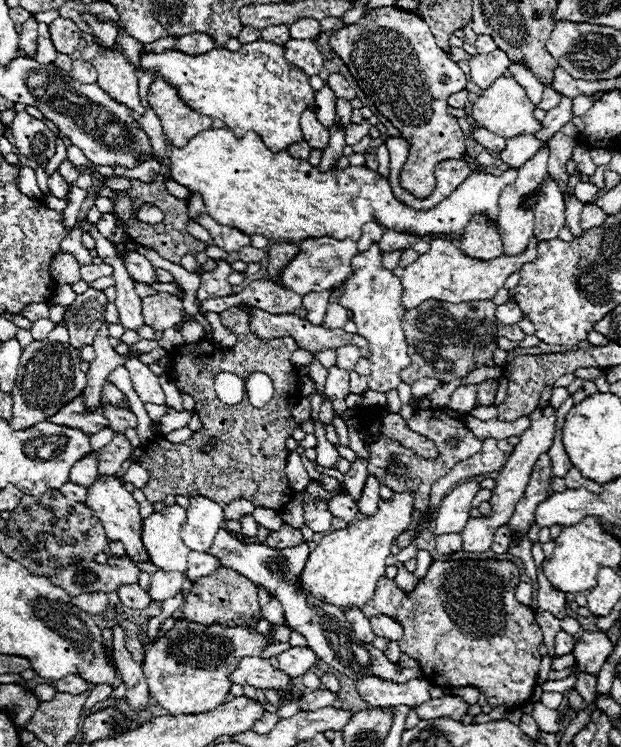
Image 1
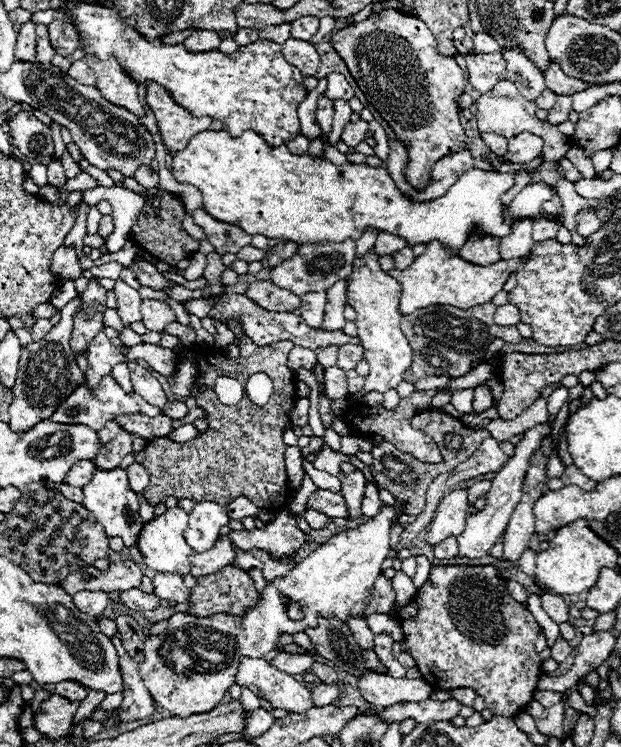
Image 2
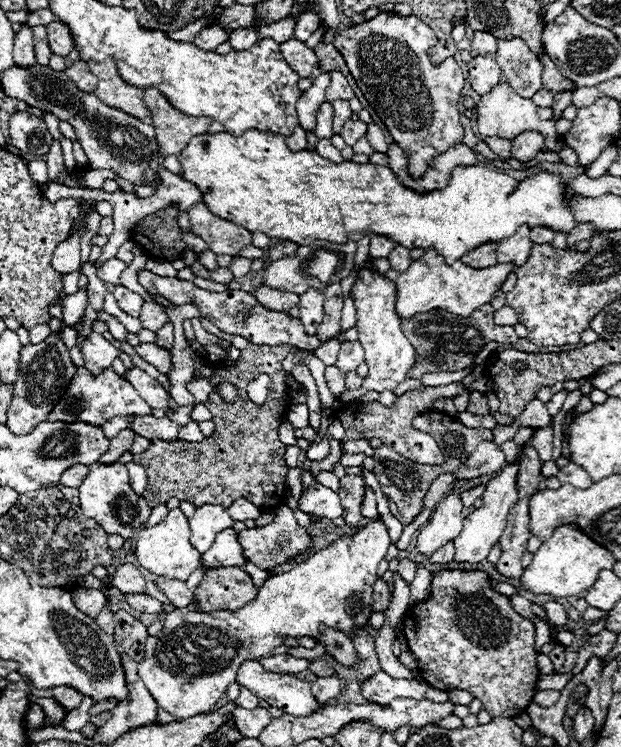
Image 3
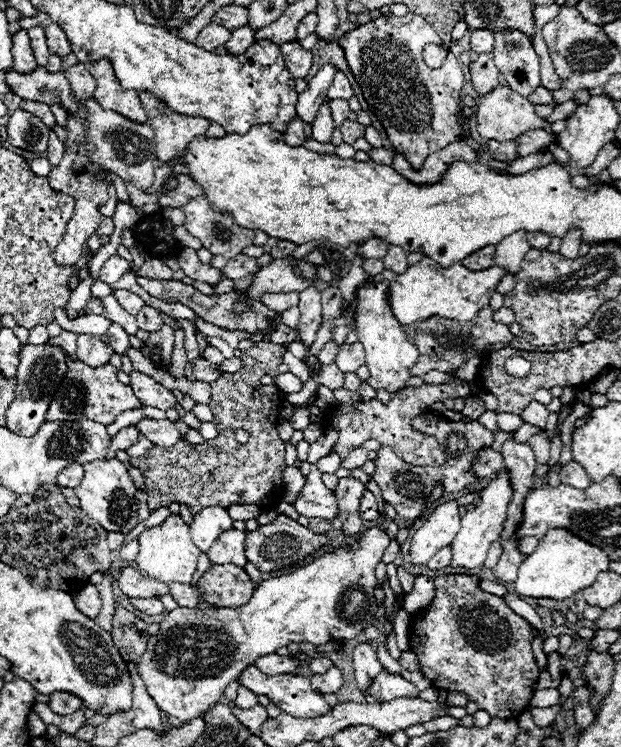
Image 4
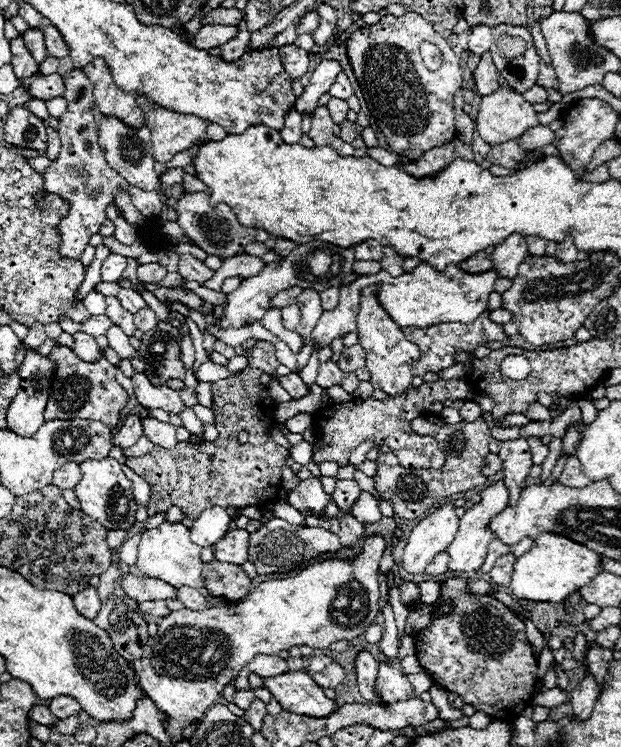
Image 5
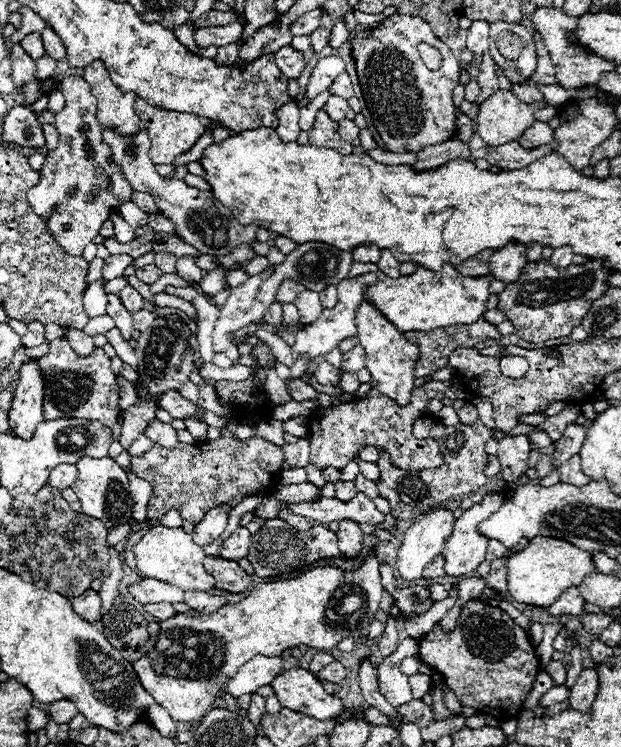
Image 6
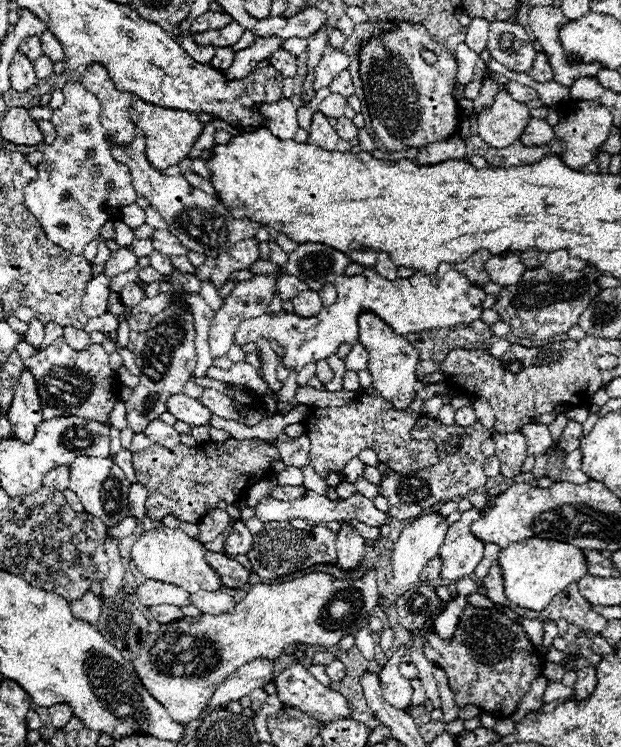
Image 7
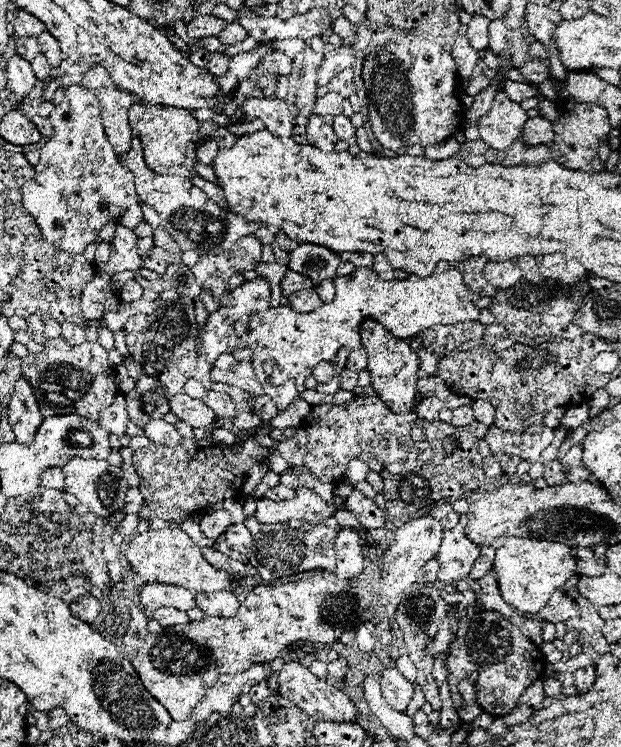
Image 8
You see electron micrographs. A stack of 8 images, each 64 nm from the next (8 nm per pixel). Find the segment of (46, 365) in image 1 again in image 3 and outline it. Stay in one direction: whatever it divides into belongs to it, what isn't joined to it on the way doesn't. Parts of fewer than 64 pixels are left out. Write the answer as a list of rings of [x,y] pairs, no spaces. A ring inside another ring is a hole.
[[[82,288],[82,290],[78,290],[76,294],[68,296],[68,298],[64,300],[64,304],[62,304],[62,320],[64,320],[62,328],[66,328],[66,326],[74,326],[74,324],[84,316],[84,308],[86,308],[86,304],[88,304],[86,288]],[[50,334],[40,344],[28,344],[22,348],[22,358],[18,366],[18,378],[14,382],[14,398],[8,410],[6,426],[16,434],[30,434],[40,422],[44,422],[58,402],[60,394],[68,386],[70,378],[74,376],[76,366],[70,360],[68,348],[60,340],[58,334]]]

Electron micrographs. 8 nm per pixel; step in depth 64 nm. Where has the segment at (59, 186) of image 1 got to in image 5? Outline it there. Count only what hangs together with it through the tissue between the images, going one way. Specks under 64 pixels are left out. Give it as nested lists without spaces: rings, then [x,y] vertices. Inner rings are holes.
[[[46,126],[46,134],[48,134],[48,148],[46,148],[46,156],[52,160],[56,158],[56,154],[60,152],[60,136],[54,128]]]

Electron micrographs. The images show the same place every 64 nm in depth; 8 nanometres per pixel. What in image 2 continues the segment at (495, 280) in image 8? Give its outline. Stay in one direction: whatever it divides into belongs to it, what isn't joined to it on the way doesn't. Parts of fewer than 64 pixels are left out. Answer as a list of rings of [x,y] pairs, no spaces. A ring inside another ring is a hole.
[[[520,220],[514,222],[512,234],[508,238],[500,240],[500,258],[510,260],[510,258],[526,258],[534,246],[532,236],[532,222],[530,220]]]

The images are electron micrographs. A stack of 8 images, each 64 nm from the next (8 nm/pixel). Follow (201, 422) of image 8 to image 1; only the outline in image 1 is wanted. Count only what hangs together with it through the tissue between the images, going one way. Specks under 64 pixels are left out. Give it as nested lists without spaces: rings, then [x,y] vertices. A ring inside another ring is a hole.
[[[132,358],[124,366],[128,368],[134,390],[140,396],[142,402],[164,404],[164,392],[162,392],[160,384],[158,384],[158,376],[154,376],[146,364],[142,364],[138,358]]]

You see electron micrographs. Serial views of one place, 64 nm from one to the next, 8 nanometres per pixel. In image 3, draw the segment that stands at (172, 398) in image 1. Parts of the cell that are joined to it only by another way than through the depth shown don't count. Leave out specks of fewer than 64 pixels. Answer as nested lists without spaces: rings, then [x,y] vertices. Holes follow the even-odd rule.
[[[186,404],[185,406],[180,406],[180,408],[176,408],[176,412],[172,414],[170,410],[166,412],[172,421],[174,421],[178,426],[184,426],[184,424],[188,424],[190,422],[190,414],[192,412],[193,405]]]

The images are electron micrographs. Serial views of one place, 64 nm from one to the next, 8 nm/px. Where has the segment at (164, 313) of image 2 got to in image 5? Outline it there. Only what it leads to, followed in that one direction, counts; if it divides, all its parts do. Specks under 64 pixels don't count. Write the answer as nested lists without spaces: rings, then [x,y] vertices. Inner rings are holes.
[[[144,308],[144,310],[138,310],[136,314],[134,314],[134,324],[136,324],[136,328],[138,330],[152,330],[152,326],[156,326],[156,322],[158,322],[158,318],[156,318],[156,314],[150,310],[150,308]]]

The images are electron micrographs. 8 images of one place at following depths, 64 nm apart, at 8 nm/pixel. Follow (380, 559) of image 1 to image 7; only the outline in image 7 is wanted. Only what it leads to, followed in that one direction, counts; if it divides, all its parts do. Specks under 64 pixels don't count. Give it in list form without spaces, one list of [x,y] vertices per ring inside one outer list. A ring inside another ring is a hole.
[[[370,570],[360,580],[334,580],[324,572],[312,572],[296,580],[288,580],[282,584],[256,584],[250,592],[234,606],[232,614],[210,616],[202,614],[200,618],[184,616],[180,622],[162,624],[156,634],[146,638],[146,644],[140,656],[134,660],[134,668],[140,676],[144,688],[168,710],[170,718],[182,724],[188,724],[204,714],[208,708],[208,698],[216,684],[220,684],[228,674],[236,672],[242,664],[252,662],[254,658],[276,660],[286,646],[292,644],[312,644],[312,646],[338,646],[342,636],[356,634],[360,628],[368,624],[368,616],[378,604],[378,584],[376,572]]]

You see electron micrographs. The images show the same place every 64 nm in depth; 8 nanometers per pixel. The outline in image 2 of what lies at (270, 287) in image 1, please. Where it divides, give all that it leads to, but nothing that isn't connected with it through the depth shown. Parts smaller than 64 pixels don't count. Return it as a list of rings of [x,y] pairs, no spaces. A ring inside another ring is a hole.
[[[260,280],[260,282],[252,282],[250,288],[246,290],[248,298],[252,298],[256,304],[264,306],[264,310],[272,310],[272,312],[292,312],[294,308],[300,306],[300,296],[292,294],[290,290],[278,288],[276,284],[268,282],[268,280]],[[202,298],[186,300],[182,306],[184,306],[184,310],[186,310],[188,314],[194,314],[194,316],[198,316],[200,319],[207,317],[208,310],[212,308],[212,304],[206,302],[206,300],[202,300]]]

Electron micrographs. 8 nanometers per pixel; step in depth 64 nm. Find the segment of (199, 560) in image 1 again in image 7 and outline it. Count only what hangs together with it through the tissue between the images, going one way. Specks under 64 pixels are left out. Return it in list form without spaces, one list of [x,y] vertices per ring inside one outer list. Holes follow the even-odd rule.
[[[238,520],[232,526],[232,532],[226,538],[226,546],[224,546],[224,554],[228,556],[236,556],[236,554],[248,554],[252,546],[252,534],[248,532],[248,528],[244,526],[242,520]]]

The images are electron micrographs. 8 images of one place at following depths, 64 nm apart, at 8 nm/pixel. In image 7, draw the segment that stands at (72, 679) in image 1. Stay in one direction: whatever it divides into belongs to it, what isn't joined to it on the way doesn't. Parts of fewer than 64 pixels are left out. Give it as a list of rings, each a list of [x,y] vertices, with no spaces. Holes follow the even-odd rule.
[[[66,704],[52,706],[52,708],[48,708],[48,712],[50,712],[50,718],[52,718],[52,726],[56,726],[56,728],[62,728],[72,718],[72,712]]]

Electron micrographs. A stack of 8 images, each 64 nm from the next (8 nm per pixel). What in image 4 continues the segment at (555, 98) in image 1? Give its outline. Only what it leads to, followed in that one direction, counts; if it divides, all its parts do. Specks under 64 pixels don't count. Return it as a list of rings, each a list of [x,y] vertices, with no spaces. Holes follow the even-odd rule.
[[[538,86],[530,96],[528,96],[528,100],[532,102],[532,104],[552,104],[554,100],[552,100],[552,92],[548,90],[548,88],[542,88],[542,86]]]

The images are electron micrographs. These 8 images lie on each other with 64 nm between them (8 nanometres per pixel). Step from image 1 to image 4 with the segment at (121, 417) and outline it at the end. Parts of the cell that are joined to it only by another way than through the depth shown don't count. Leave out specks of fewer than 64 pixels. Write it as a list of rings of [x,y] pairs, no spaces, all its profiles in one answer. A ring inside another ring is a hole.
[[[144,418],[136,424],[136,428],[140,430],[142,436],[146,436],[150,442],[158,444],[158,446],[174,446],[180,440],[180,434],[176,430],[176,424],[170,420],[152,420],[152,418]]]

